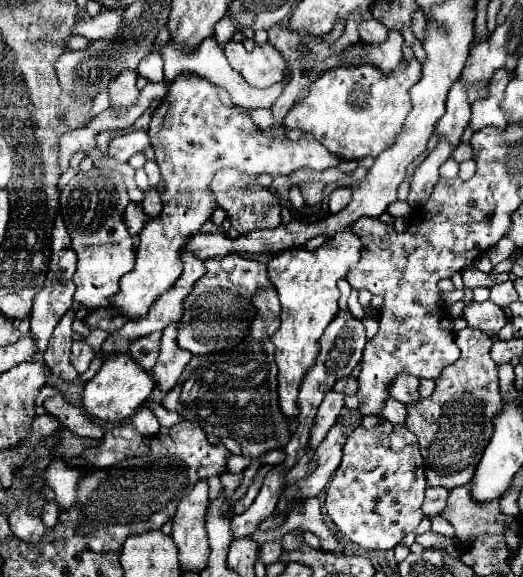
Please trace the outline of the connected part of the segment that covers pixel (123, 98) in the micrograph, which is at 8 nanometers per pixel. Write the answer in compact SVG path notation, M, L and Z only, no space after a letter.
M122 71L120 75L116 75L110 85L108 85L108 91L110 91L110 105L116 107L116 109L122 109L122 107L130 107L136 97L138 97L138 89L136 89L136 71Z

